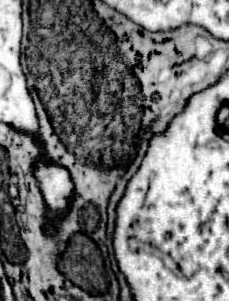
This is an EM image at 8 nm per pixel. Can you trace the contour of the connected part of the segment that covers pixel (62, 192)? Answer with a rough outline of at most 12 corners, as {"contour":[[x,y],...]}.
{"contour":[[46,154],[34,160],[34,178],[44,198],[50,236],[74,204],[68,168]]}

